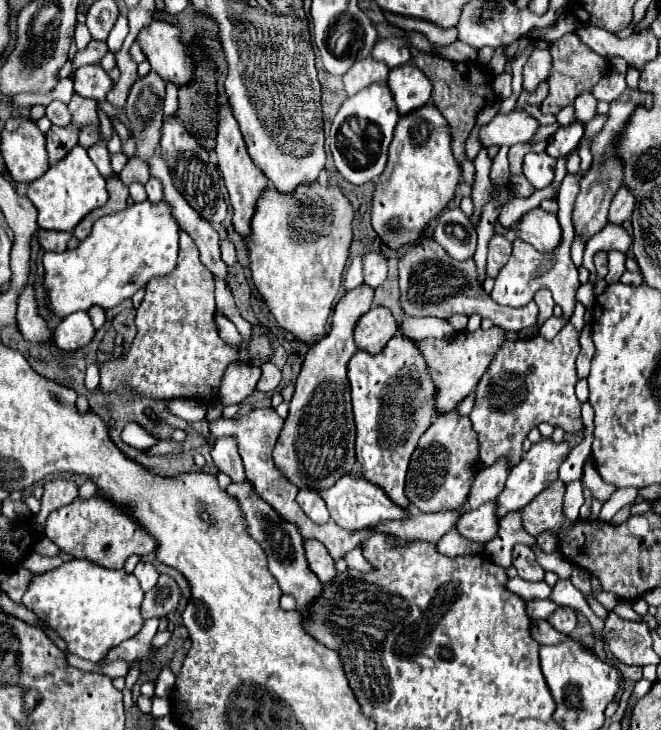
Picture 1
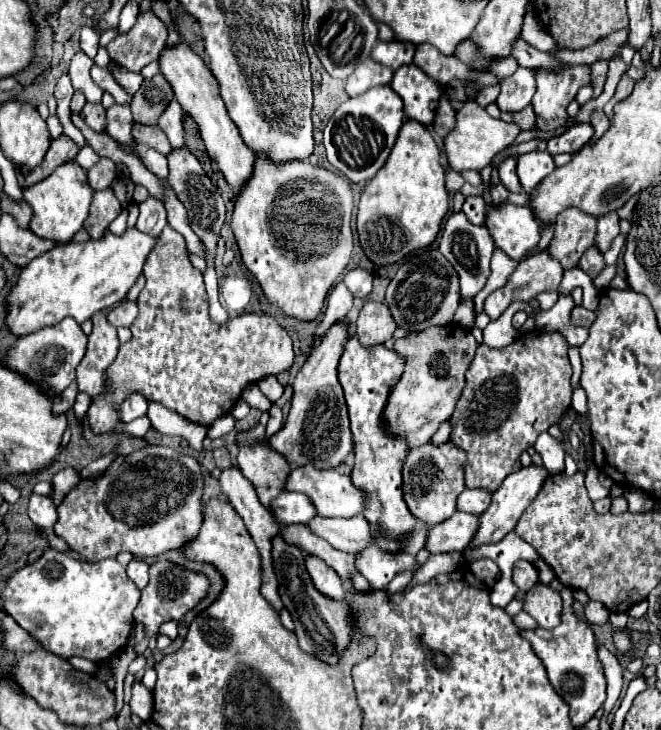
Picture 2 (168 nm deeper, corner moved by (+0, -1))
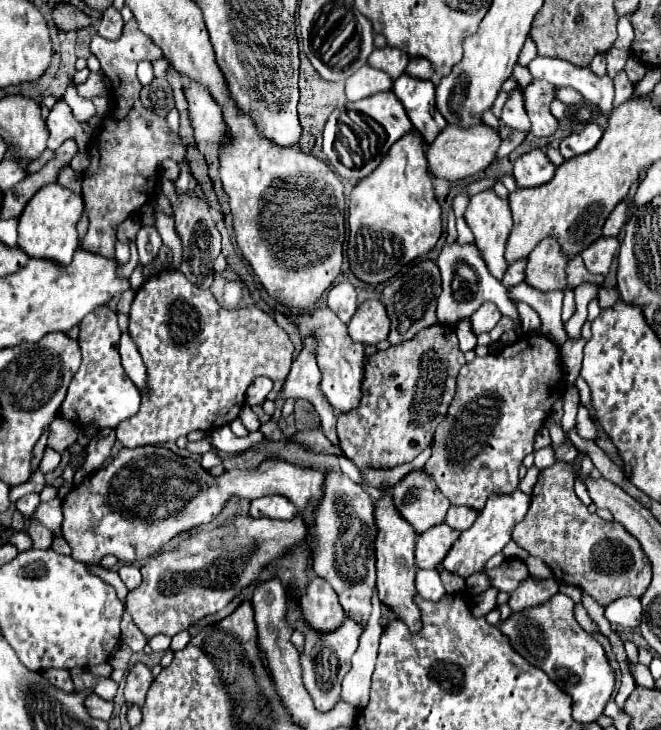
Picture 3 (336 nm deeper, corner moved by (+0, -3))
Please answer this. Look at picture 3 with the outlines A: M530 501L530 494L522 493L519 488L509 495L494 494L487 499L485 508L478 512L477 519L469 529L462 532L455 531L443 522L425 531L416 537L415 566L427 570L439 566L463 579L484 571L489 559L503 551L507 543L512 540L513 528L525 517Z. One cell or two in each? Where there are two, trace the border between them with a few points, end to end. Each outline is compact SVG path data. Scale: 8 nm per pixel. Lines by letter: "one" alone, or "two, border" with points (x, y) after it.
A: two, border (460, 532), (438, 563), (439, 565)

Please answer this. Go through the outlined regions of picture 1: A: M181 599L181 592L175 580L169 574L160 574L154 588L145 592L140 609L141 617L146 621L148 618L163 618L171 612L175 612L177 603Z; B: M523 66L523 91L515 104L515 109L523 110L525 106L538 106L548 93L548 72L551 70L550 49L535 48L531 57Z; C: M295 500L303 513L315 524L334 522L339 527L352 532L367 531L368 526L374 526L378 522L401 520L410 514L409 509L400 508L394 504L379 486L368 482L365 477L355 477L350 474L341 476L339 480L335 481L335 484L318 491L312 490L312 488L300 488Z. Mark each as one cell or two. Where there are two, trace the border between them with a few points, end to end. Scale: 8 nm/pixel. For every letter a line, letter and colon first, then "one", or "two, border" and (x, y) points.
A: one
B: two, border (545, 81), (534, 92), (523, 91)
C: two, border (318, 491), (317, 493), (326, 505), (331, 521)

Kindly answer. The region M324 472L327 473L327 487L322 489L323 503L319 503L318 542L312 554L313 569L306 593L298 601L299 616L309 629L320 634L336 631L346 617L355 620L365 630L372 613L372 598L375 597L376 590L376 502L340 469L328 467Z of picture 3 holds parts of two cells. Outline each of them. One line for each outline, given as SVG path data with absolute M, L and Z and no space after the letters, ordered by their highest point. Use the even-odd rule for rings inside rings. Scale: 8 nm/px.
M328 467L324 472L327 473L327 487L322 489L323 503L319 503L318 542L312 554L311 573L332 587L346 617L365 630L376 590L376 502L340 469Z
M311 573L305 595L298 601L299 616L307 627L320 634L336 631L346 619L339 598L321 577Z

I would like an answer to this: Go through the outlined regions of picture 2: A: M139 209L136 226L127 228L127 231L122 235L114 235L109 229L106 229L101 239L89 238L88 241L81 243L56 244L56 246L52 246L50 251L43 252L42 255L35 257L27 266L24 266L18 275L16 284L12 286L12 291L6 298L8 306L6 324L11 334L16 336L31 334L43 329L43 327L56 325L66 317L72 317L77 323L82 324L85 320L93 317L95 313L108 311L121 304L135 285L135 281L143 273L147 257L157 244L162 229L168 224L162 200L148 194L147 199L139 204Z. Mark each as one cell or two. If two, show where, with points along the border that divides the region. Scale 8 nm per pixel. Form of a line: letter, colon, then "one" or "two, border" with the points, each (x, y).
A: two, border (136, 225), (142, 232), (147, 232), (157, 237)

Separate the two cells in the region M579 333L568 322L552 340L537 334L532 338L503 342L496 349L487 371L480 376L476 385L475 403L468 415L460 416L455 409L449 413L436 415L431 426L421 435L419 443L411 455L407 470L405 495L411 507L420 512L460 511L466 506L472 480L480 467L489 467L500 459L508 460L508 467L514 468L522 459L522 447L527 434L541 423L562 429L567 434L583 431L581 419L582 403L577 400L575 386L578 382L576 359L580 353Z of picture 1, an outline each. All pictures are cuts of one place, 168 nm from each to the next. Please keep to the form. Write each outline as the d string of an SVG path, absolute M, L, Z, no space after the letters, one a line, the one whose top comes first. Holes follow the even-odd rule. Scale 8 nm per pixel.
M568 322L552 340L537 334L524 340L505 341L496 349L487 371L476 385L475 406L469 414L478 439L482 467L496 464L500 459L507 459L510 469L517 466L522 459L527 434L541 423L562 429L567 434L583 431L582 403L575 392L579 335Z
M457 412L434 416L411 455L404 491L411 507L420 512L463 510L472 480L480 470L479 444L471 420Z

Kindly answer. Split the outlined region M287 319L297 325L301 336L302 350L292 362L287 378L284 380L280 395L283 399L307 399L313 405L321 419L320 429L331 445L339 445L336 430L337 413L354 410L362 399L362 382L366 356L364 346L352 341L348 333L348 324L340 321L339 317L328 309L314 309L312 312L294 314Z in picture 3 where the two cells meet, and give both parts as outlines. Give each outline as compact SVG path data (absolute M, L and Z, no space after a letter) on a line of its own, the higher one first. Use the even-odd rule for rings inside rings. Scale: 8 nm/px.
M314 309L312 312L294 314L287 319L297 325L301 341L313 338L317 342L314 355L321 371L321 392L327 401L334 407L334 412L354 410L362 399L362 382L366 356L363 354L364 346L352 341L348 333L348 324L340 321L339 317L328 309Z
M306 338L302 343L301 353L292 362L287 378L284 380L283 389L280 395L283 399L299 398L307 399L313 405L321 419L320 429L331 445L339 445L338 433L336 430L337 413L334 407L327 401L324 393L321 392L321 371L316 363L314 350L317 342L313 338Z

